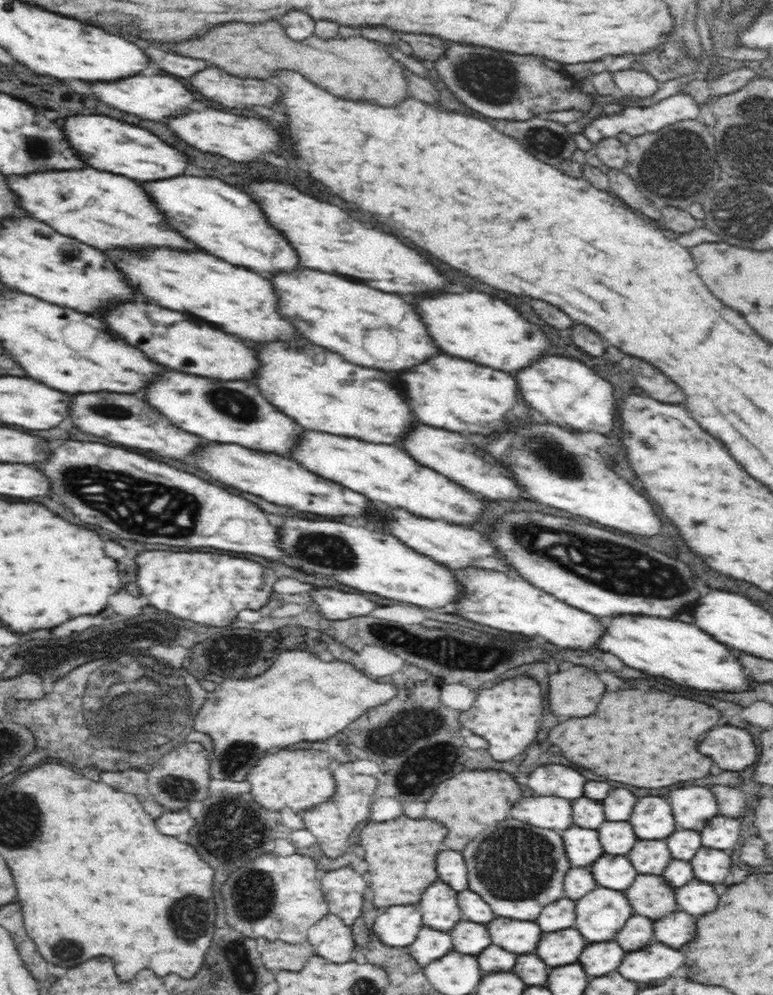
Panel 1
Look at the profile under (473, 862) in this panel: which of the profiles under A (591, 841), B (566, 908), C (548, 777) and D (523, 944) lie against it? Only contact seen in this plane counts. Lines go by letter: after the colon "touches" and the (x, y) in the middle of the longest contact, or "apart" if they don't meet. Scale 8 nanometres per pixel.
A: touches (564, 849)
B: touches (547, 905)
C: apart
D: touches (515, 919)

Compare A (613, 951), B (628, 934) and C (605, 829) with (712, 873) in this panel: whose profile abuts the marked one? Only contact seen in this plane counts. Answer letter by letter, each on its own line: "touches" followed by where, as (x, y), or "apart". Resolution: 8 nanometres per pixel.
A: apart
B: apart
C: apart

